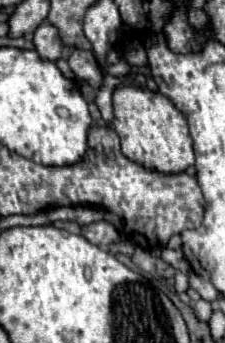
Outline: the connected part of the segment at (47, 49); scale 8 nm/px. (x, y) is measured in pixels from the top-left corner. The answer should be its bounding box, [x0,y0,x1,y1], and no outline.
[33,22,61,62]

